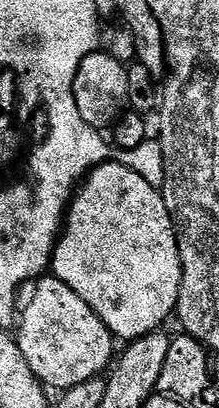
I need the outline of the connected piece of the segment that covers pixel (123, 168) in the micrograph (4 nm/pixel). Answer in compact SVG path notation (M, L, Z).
M110 160L89 171L84 181L80 183L73 201L69 204L65 225L60 238L57 239L57 247L53 249L51 274L52 277L63 280L63 284L67 284L73 289L97 313L99 320L103 320L103 324L107 324L107 328L118 339L132 340L160 331L164 327L161 325L168 318L172 319L174 317L177 301L179 300L179 288L181 287L181 257L177 247L177 227L174 226L171 216L167 212L164 193L158 187L152 186L147 180L143 180L143 176L139 176L139 172L132 170L124 161Z

